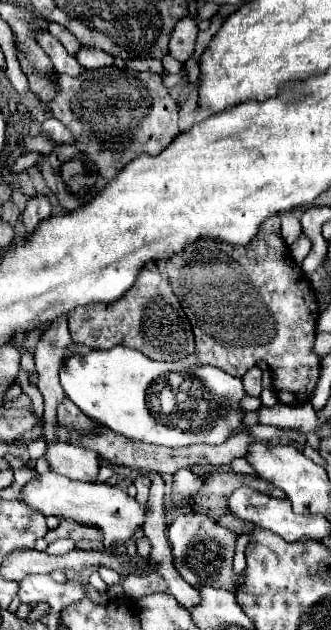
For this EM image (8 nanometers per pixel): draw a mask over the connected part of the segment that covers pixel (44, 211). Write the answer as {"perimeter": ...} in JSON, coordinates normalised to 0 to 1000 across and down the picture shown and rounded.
{"perimeter":[[[133,311],[91,314],[91,321],[79,324],[79,333],[73,333],[73,343],[66,343],[79,371],[97,375],[103,365],[115,362],[115,356],[151,346],[151,337],[157,337],[157,327],[151,327],[145,314],[133,314]]]}

